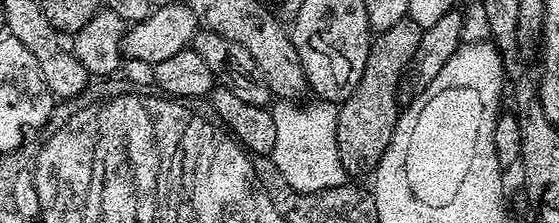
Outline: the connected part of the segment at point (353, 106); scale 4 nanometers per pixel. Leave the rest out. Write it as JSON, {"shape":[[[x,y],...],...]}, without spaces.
{"shape":[[[407,16],[395,23],[395,27],[387,27],[387,31],[376,34],[369,46],[367,67],[363,67],[363,75],[359,83],[355,83],[355,91],[351,91],[346,101],[340,102],[335,139],[339,147],[341,166],[350,178],[361,179],[357,177],[364,173],[372,174],[391,143],[391,135],[395,131],[399,116],[397,92],[401,89],[401,80],[406,80],[415,61],[415,51],[419,51],[422,32],[419,24]]]}

